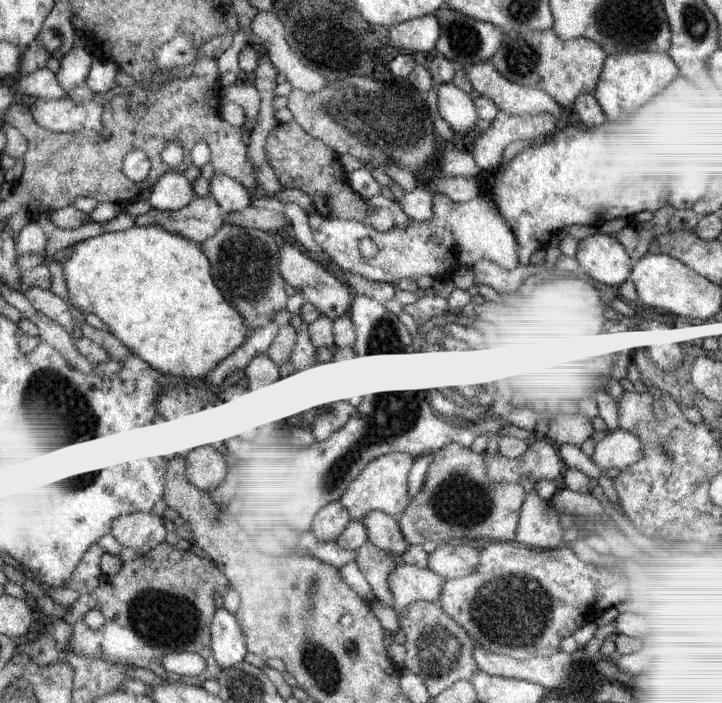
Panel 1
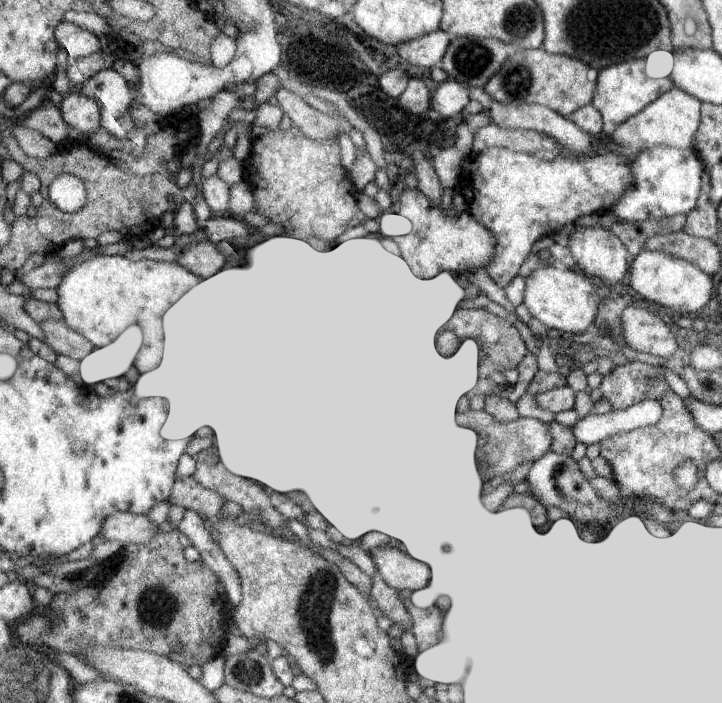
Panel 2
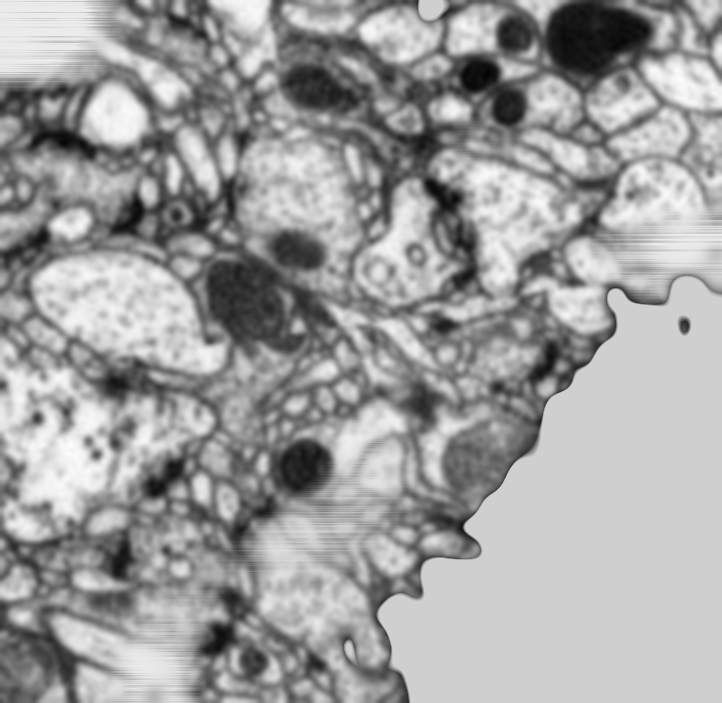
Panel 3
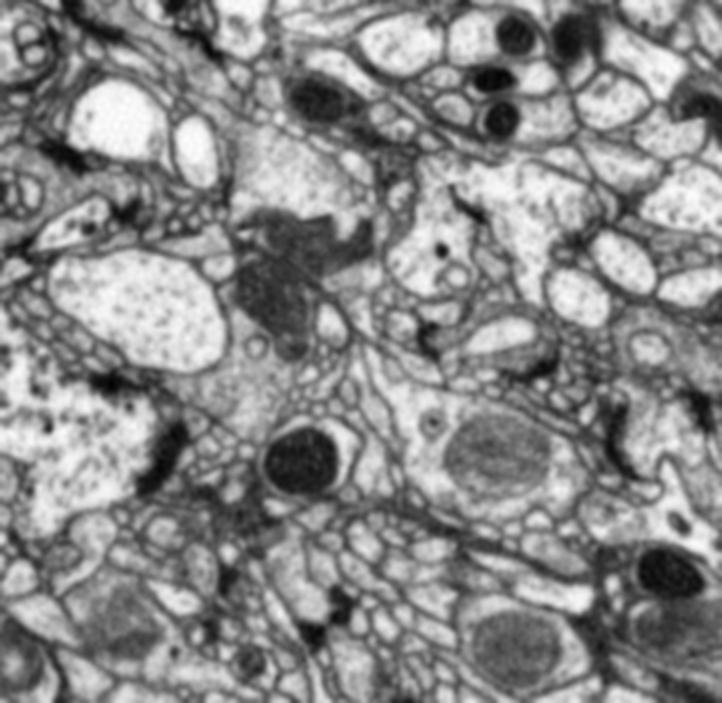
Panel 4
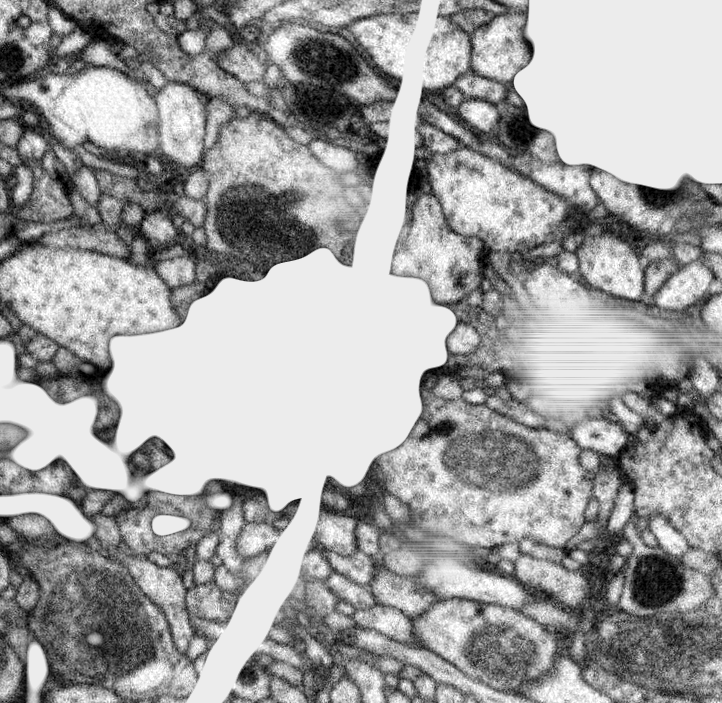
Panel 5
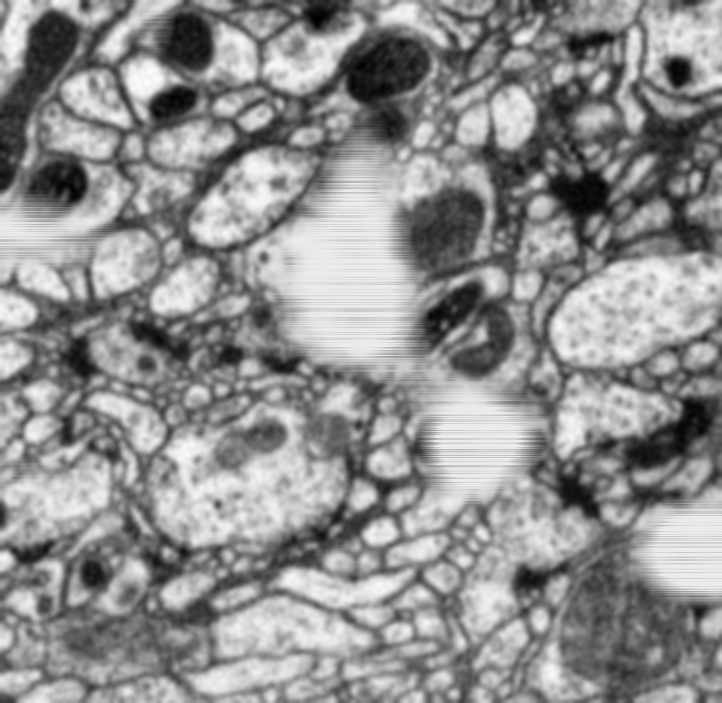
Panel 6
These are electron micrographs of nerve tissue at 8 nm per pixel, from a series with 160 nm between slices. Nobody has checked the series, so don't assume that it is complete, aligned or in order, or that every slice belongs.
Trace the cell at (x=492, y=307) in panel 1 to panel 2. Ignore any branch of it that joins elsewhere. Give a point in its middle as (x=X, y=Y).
(x=504, y=348)

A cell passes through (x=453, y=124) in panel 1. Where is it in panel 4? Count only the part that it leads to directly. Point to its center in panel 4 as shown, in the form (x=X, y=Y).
(x=453, y=107)

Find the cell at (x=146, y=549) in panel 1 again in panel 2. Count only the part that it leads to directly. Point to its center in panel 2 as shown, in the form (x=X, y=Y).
(x=130, y=528)

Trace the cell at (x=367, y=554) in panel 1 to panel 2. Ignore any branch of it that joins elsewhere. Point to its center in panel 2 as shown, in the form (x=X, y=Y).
(x=390, y=600)

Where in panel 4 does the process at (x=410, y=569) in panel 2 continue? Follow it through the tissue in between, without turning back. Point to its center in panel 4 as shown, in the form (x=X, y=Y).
(x=361, y=538)

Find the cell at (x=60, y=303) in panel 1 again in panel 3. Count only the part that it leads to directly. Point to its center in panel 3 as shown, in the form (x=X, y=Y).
(x=41, y=333)

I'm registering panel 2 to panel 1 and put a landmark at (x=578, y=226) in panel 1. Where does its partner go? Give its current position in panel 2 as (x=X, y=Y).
(x=571, y=219)

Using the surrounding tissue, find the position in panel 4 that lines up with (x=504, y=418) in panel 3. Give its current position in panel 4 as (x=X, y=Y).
(x=507, y=417)

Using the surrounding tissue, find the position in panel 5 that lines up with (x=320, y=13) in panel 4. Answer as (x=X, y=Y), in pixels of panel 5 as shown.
(x=317, y=3)

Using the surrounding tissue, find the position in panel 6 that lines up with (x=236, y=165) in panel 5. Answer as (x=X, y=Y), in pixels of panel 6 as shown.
(x=459, y=174)

